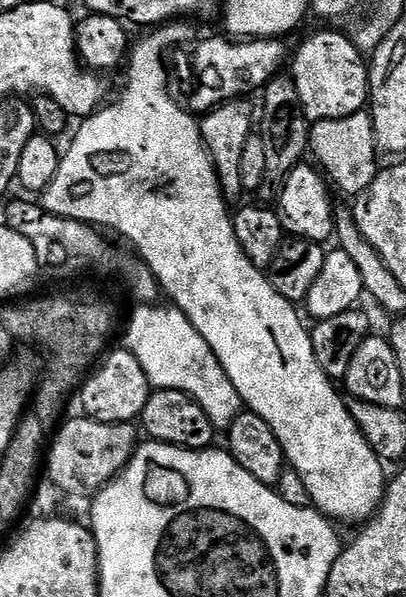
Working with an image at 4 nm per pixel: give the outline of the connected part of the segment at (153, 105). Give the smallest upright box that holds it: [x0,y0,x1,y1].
[43,23,386,523]

